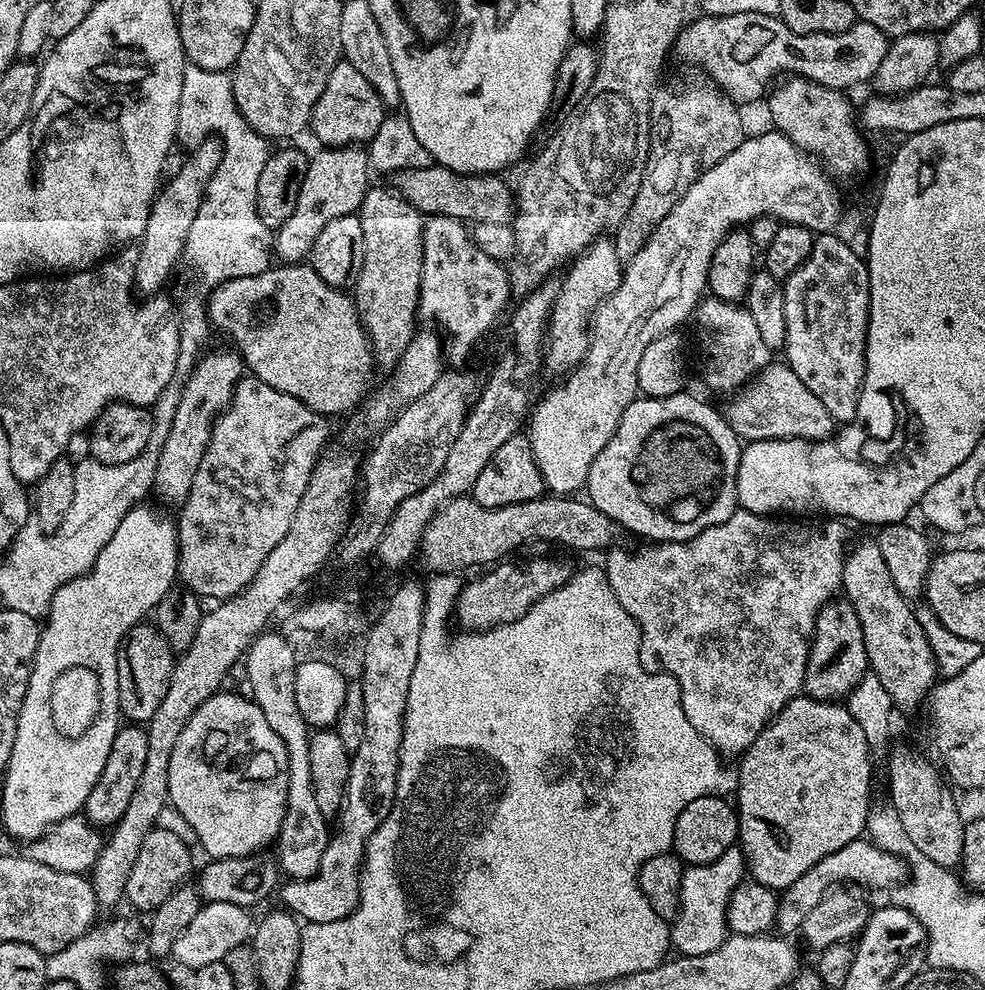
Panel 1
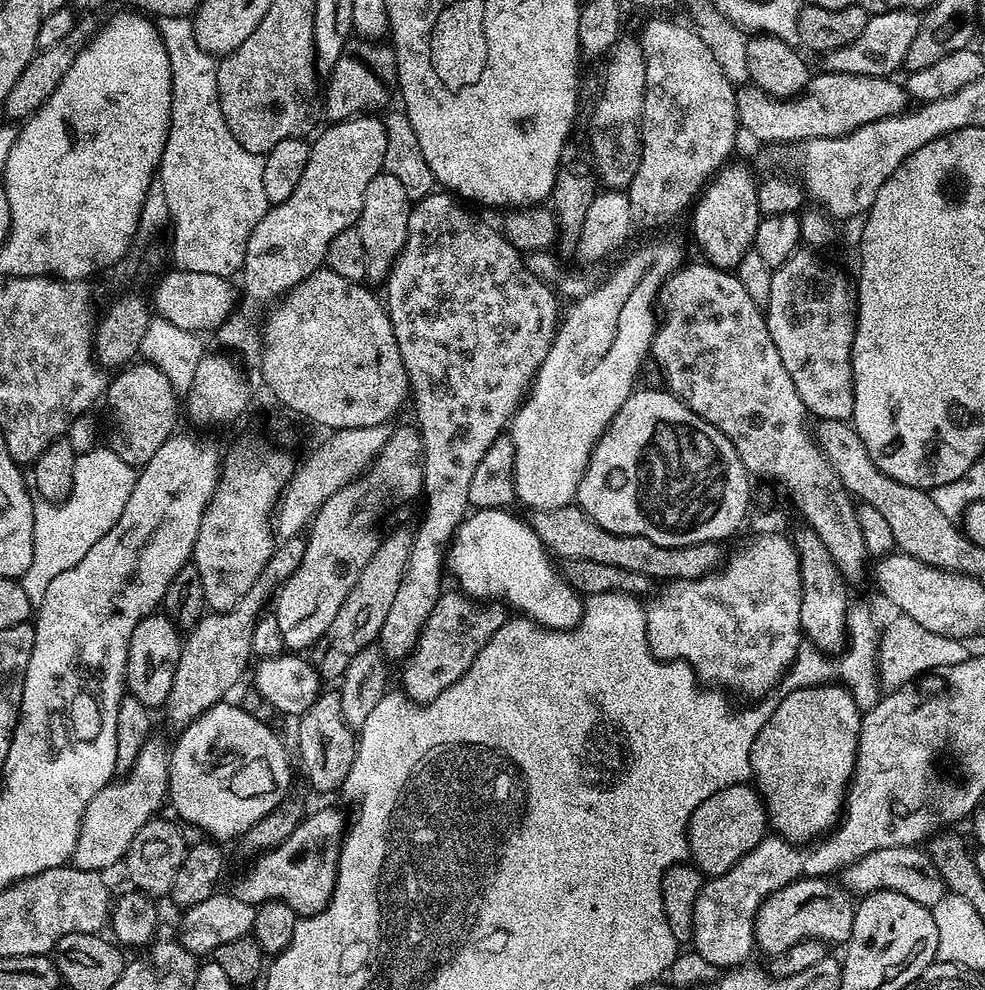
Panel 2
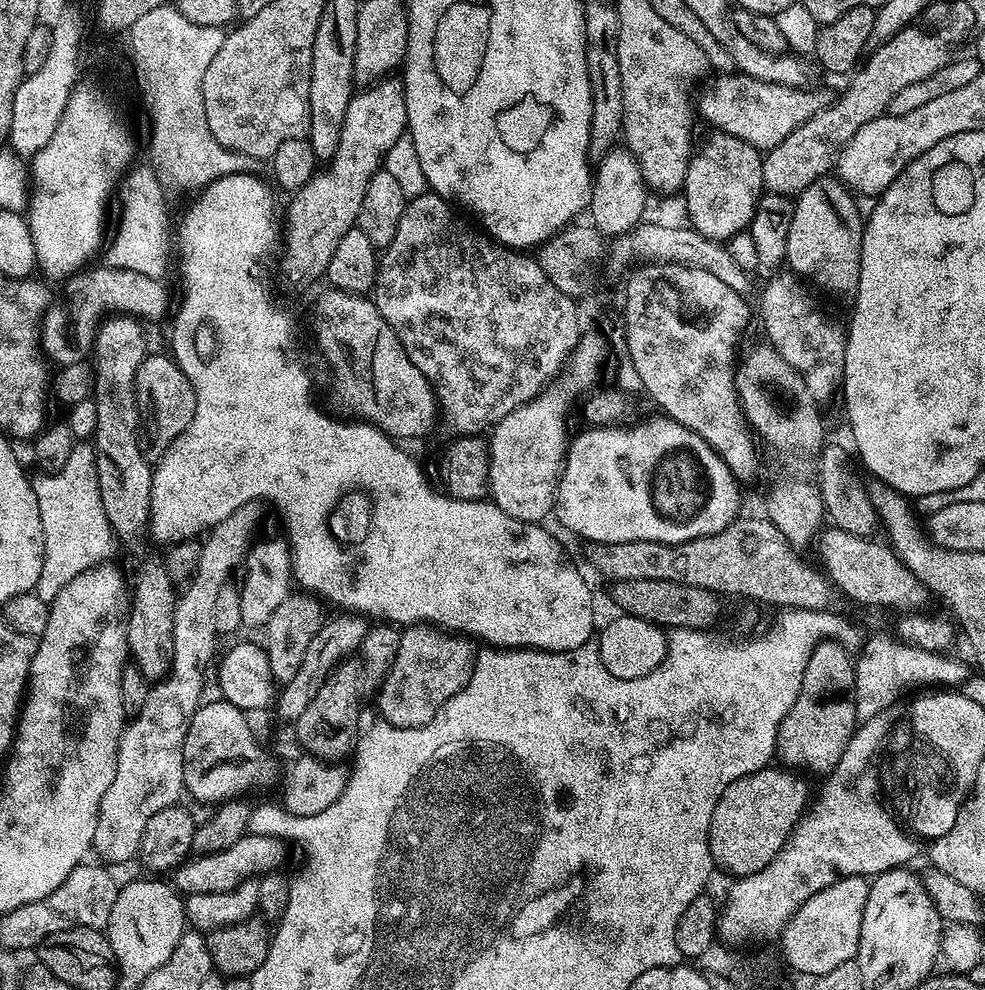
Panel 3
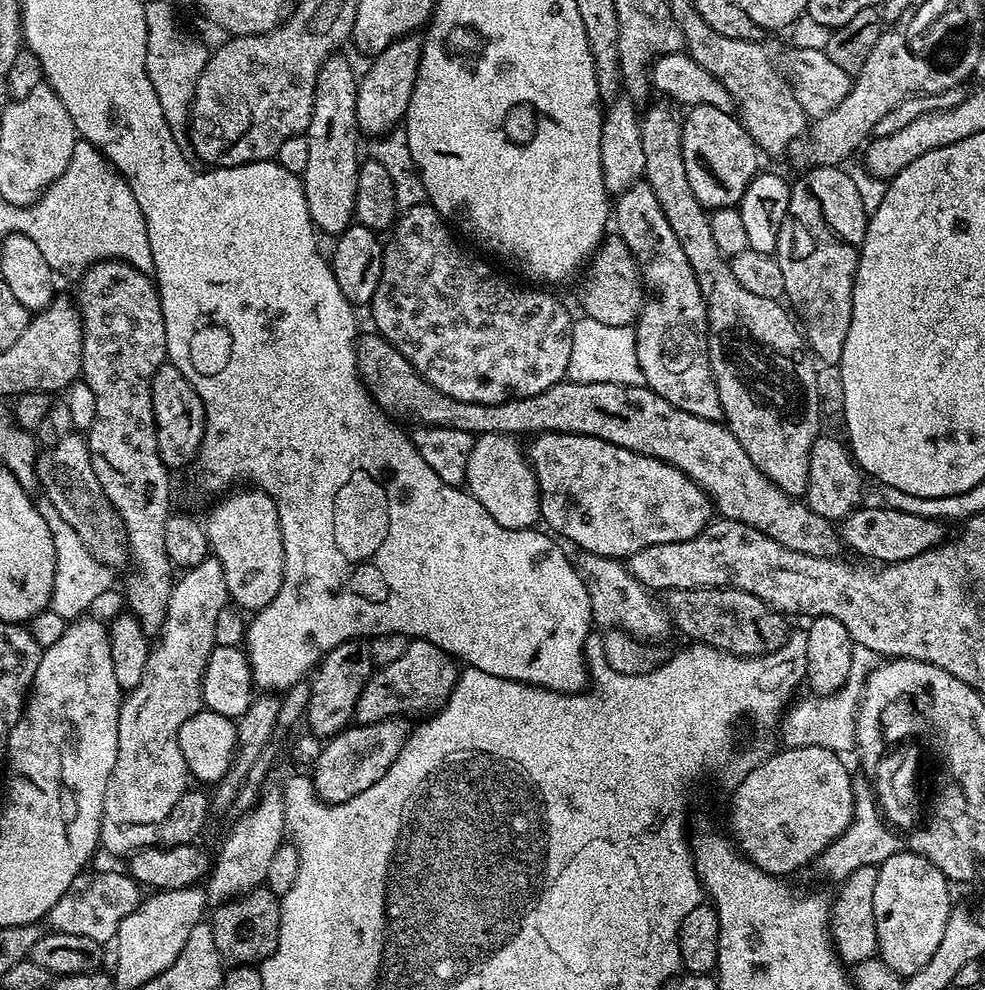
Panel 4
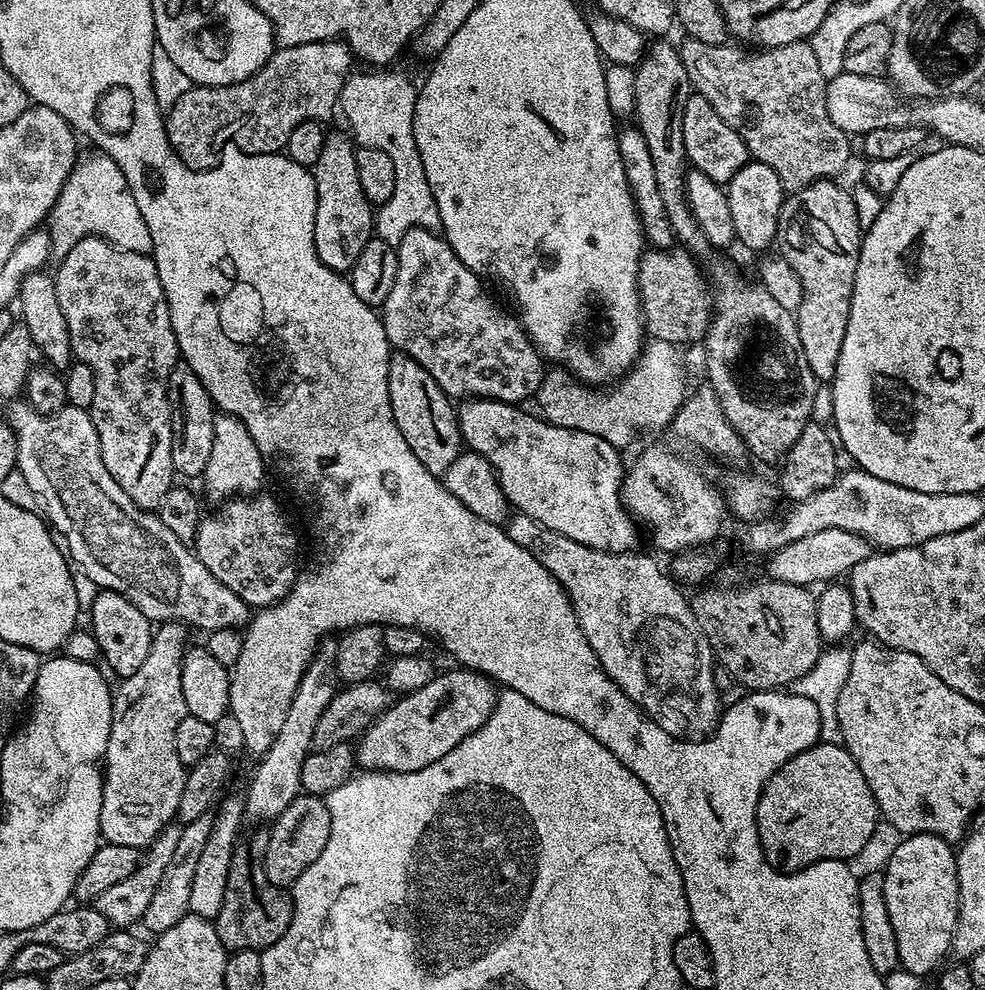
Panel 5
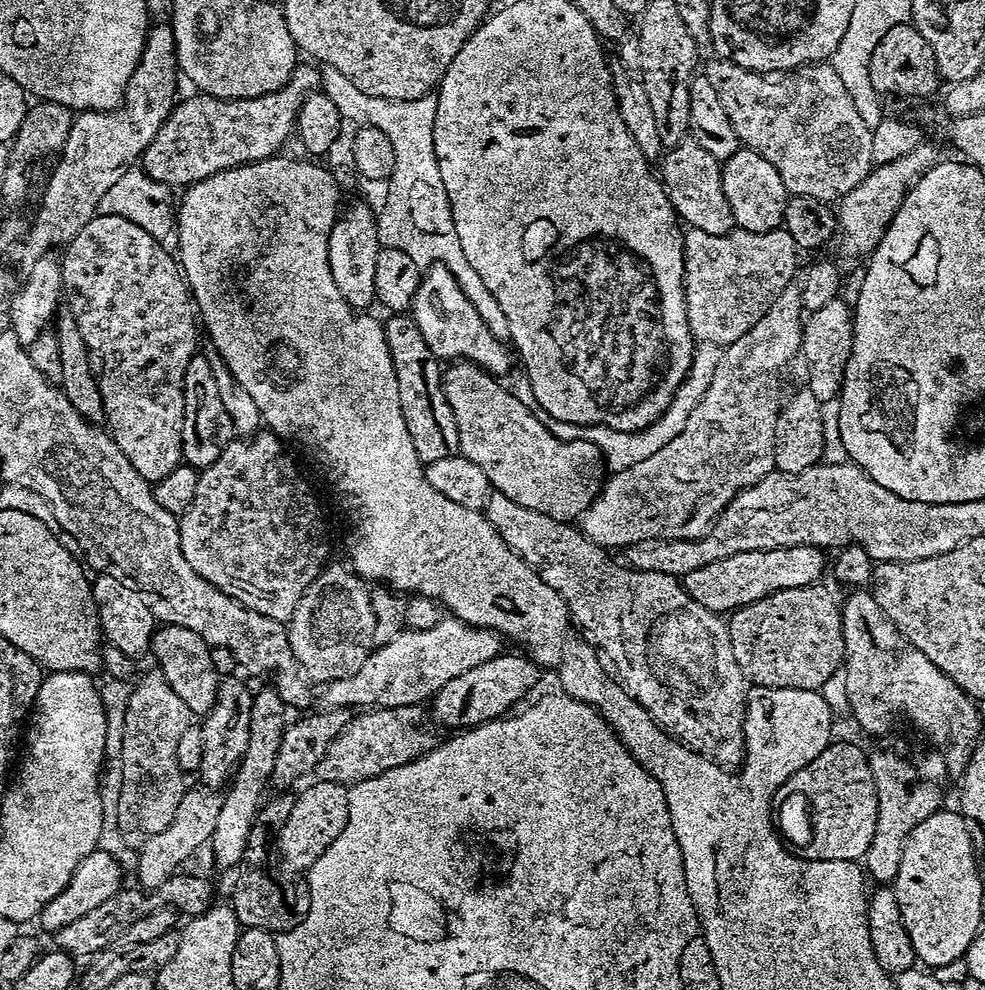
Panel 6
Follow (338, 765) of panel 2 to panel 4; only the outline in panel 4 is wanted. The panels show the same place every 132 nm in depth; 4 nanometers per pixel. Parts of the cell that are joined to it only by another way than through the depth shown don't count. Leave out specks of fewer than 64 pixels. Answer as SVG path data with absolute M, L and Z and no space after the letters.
M360 640L342 642L324 655L310 680L306 724L312 727L311 735L331 738L353 723L356 703L373 671L372 649Z

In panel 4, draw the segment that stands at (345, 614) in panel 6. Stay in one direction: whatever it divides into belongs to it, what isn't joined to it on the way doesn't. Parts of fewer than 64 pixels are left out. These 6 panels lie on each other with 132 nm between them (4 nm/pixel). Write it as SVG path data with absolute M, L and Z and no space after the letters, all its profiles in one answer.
M265 787L255 805L243 814L237 815L228 837L220 844L220 853L214 856L210 875L206 880L209 905L215 906L233 900L236 896L261 887L266 881L266 870L270 858L285 839L284 830L284 793L279 787Z

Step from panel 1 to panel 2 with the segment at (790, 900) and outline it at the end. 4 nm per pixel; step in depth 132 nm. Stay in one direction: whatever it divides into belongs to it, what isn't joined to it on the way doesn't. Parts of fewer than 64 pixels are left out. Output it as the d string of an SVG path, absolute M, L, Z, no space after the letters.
M920 846L874 850L874 854L866 854L866 858L843 869L840 882L849 893L860 898L870 892L897 892L906 894L906 898L930 909L946 895L943 878L940 877L928 852Z

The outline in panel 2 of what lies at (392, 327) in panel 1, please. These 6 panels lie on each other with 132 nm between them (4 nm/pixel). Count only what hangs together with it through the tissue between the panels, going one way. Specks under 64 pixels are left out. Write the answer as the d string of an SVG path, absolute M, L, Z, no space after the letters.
M381 170L366 186L366 198L362 198L362 210L354 227L362 234L362 246L366 246L368 255L367 279L387 281L392 263L398 259L404 249L408 237L408 214L410 201L406 190L402 190L402 182L394 178L394 174Z

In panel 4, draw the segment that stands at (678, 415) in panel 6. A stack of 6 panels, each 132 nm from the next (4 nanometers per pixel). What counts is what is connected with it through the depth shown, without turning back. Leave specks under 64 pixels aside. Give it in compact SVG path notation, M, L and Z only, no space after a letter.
M581 315L572 325L567 379L573 384L586 382L644 384L644 375L638 366L635 327L605 326L602 322L594 322L594 318Z

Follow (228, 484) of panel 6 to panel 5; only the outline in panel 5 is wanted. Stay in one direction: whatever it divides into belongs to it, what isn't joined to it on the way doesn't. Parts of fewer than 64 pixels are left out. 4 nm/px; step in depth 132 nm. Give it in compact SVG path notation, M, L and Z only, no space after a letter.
M253 494L247 498L233 498L223 505L221 512L213 516L205 515L198 526L198 534L194 541L194 551L197 558L238 598L253 609L269 608L279 602L294 586L298 575L296 563L300 560L300 540L284 513L284 508L272 496Z

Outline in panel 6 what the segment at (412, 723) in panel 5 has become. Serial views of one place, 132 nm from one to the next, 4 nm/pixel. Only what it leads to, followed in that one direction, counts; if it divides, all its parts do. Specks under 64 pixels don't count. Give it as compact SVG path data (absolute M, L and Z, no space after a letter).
M499 654L446 682L430 700L433 718L444 728L467 730L511 713L517 707L515 704L536 684L537 669L520 656Z

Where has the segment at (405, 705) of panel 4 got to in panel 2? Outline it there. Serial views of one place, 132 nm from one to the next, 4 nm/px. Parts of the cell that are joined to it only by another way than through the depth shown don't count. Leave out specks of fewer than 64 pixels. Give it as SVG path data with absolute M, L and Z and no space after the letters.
M445 591L438 598L434 610L430 610L430 618L426 618L426 626L422 626L416 649L403 661L404 669L400 672L400 680L404 683L403 695L416 706L436 700L438 694L454 686L454 682L461 680L466 670L470 670L482 646L490 642L494 633L504 625L505 619L503 603L481 603L459 591Z

